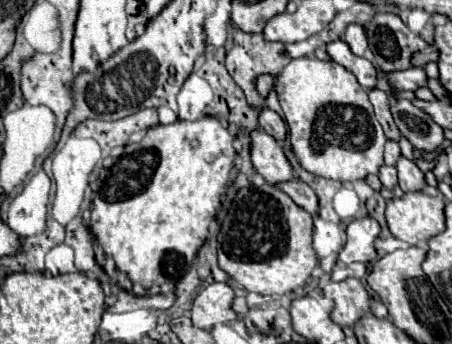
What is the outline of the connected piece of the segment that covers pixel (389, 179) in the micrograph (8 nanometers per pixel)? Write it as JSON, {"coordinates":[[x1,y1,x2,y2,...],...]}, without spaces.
{"coordinates":[[382,166,382,168,380,168,380,182,384,184,384,188,394,190,394,186,398,184,396,168,394,168,394,166]]}

